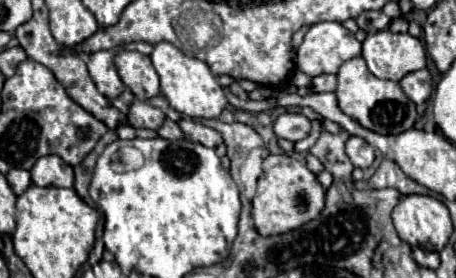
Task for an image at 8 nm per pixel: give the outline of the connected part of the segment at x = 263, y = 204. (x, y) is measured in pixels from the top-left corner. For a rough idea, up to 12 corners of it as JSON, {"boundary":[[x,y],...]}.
{"boundary":[[270,154],[252,198],[262,236],[314,220],[326,190],[304,162]]}

